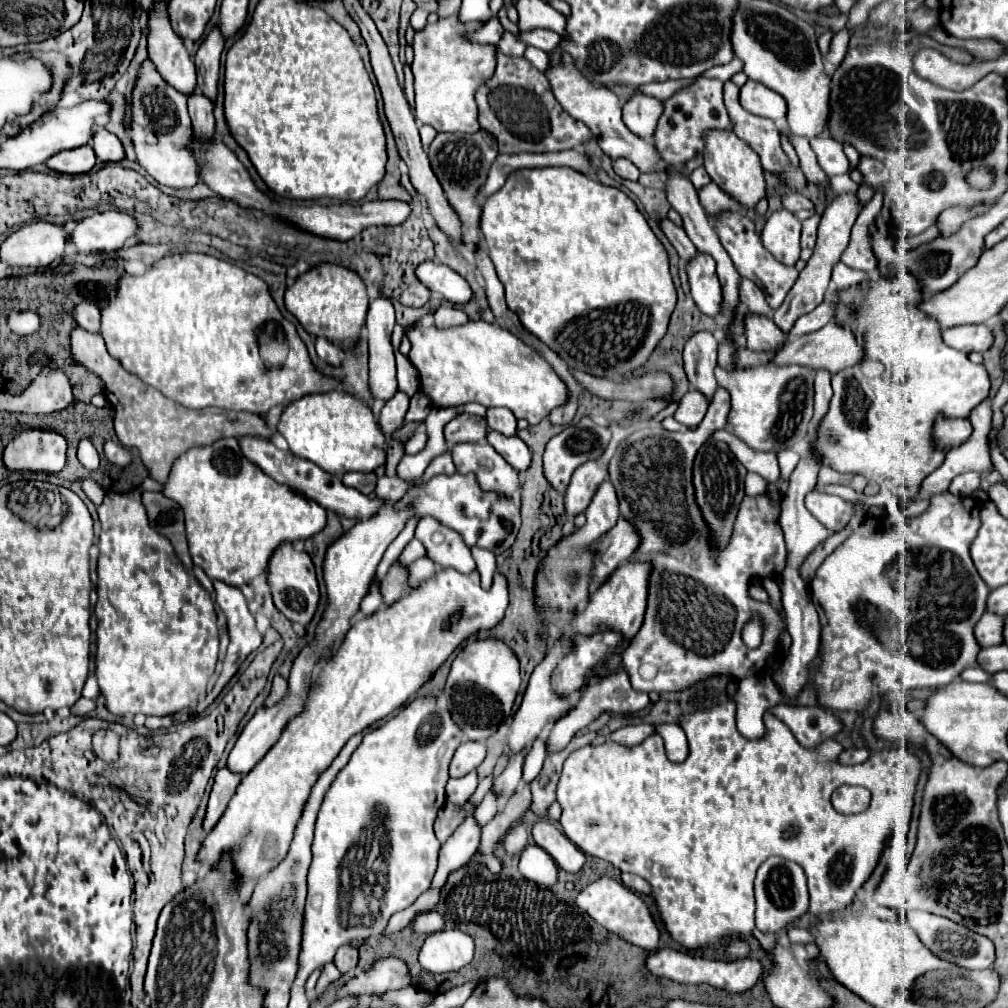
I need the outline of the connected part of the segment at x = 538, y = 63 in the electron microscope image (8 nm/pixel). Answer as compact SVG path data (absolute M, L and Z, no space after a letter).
M529 46L525 50L524 57L540 72L546 72L549 69L550 61L548 54L538 48Z

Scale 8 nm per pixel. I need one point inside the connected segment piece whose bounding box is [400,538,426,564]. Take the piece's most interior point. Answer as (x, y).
(413, 551)

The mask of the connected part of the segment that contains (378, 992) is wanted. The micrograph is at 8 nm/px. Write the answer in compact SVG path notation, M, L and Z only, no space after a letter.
M394 956L378 958L368 970L350 978L340 990L338 998L344 994L362 998L362 996L382 996L388 990L400 990L412 986L412 976L404 960Z

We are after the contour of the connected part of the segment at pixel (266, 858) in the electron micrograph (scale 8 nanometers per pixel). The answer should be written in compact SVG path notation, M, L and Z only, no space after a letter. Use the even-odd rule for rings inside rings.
M454 568L438 570L430 580L410 588L410 592L396 600L392 606L376 610L372 616L364 616L352 624L352 632L348 632L348 640L340 644L340 652L332 656L332 664L324 664L324 672L320 672L320 680L312 684L312 692L300 714L296 714L288 728L280 734L280 740L274 744L272 750L242 778L236 794L232 796L226 812L212 828L212 832L204 838L196 862L208 862L208 866L218 866L222 854L228 850L232 858L232 868L238 876L240 884L250 880L258 880L272 868L284 860L288 854L294 826L300 818L300 812L306 804L310 788L318 780L318 774L324 772L342 746L348 742L350 736L366 730L374 722L386 718L390 712L398 710L410 696L414 696L430 678L432 674L446 662L446 658L468 640L468 636L494 628L508 608L508 582L504 574L496 572L492 588L482 590L480 574L474 570L470 574L460 574ZM460 614L456 624L448 624L452 616Z

